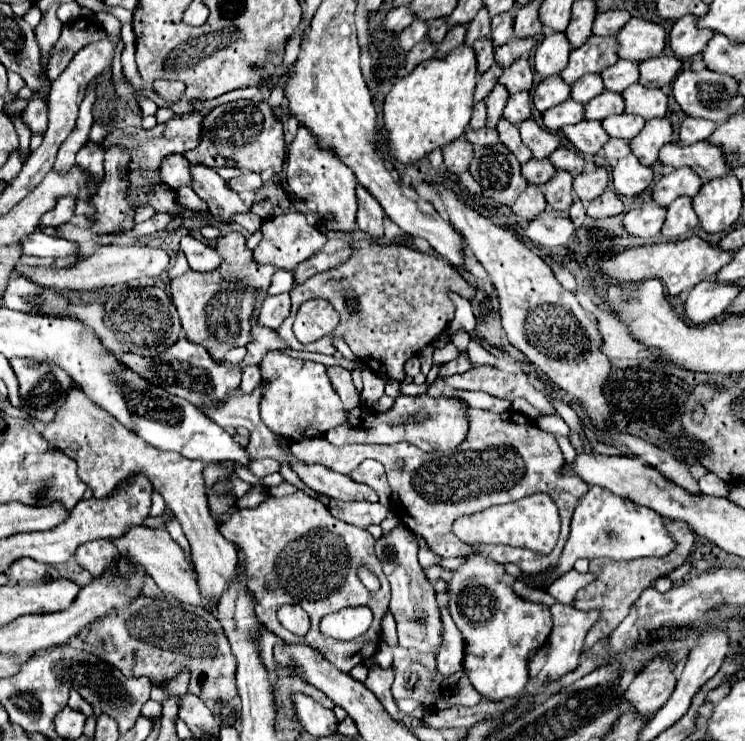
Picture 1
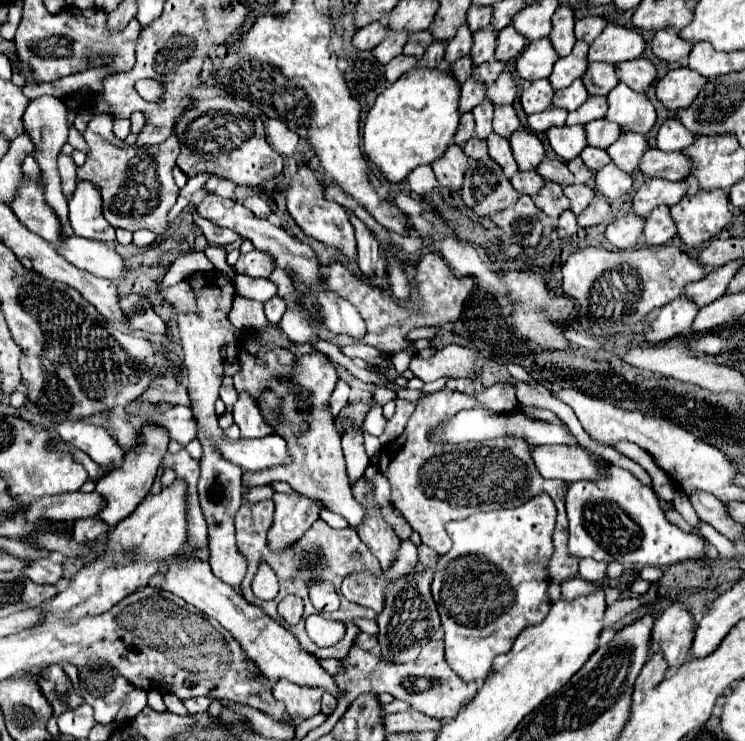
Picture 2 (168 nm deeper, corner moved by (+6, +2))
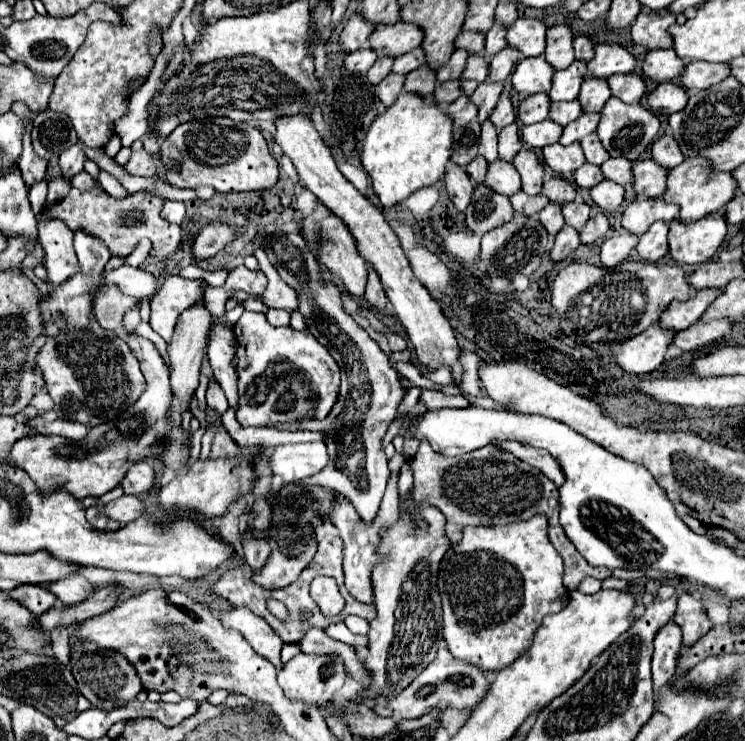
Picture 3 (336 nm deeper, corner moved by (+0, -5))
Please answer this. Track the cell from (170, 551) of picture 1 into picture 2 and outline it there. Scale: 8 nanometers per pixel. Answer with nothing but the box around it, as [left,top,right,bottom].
[160,557,344,699]

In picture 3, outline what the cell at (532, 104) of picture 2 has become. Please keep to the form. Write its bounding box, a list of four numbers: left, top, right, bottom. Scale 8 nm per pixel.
[518,94,550,124]

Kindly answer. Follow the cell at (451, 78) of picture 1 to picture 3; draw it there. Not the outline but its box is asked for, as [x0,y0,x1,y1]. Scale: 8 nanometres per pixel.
[362,92,452,208]

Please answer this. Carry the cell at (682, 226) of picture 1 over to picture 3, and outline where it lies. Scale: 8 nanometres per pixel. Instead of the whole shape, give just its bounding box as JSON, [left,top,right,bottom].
[636,222,668,262]

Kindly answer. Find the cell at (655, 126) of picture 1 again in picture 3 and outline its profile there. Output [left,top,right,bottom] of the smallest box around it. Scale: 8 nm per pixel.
[600,158,634,186]

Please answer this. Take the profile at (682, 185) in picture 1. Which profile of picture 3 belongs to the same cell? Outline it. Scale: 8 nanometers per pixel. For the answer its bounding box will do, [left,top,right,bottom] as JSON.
[622,198,678,234]

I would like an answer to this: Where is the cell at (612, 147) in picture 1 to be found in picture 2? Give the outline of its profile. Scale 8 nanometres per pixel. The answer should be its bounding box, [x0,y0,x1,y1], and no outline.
[580,147,612,171]

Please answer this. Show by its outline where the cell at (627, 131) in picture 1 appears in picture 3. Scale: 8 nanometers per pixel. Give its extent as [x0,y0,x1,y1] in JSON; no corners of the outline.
[580,132,608,166]

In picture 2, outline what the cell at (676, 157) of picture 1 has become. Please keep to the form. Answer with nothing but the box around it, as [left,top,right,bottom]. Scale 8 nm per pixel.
[640,149,690,181]

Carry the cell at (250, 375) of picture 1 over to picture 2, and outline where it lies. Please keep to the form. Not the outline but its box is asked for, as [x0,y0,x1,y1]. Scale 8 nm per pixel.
[232,393,274,439]

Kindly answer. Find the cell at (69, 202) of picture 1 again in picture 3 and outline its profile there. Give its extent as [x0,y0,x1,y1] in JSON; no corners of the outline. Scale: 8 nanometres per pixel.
[60,144,86,180]

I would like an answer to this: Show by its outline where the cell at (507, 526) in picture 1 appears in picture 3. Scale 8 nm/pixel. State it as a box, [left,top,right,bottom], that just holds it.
[438,514,568,670]

